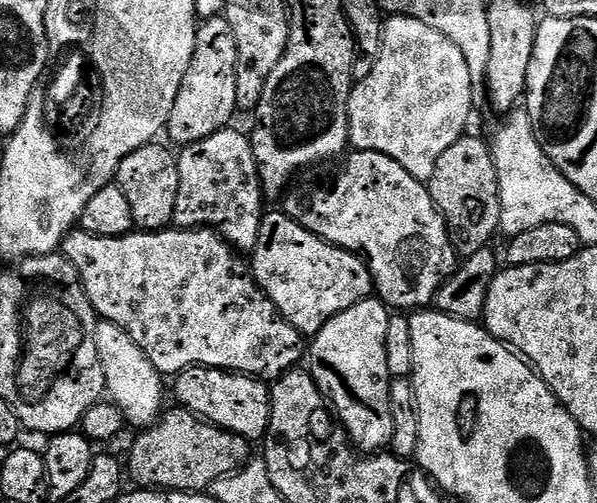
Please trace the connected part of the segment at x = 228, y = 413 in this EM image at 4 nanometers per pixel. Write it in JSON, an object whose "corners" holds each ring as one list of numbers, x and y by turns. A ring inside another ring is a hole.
{"corners":[[192,366,175,375,174,382,180,401,177,403,191,414,249,440,260,440,267,435,272,396,261,379,231,370,215,370,212,366]]}

